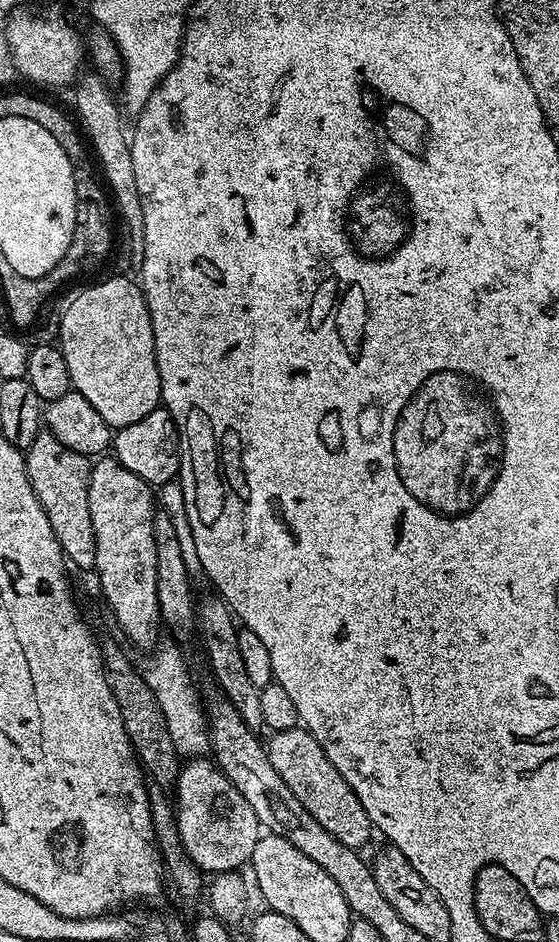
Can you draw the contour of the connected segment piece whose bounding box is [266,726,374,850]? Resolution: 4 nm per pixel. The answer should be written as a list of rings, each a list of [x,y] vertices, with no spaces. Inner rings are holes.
[[[303,726],[272,732],[269,737],[266,747],[270,766],[274,766],[282,782],[290,786],[294,798],[298,798],[298,802],[302,802],[302,806],[310,810],[314,822],[318,822],[322,830],[330,830],[330,834],[334,834],[338,842],[357,850],[363,849],[363,844],[374,836],[372,819],[366,814],[362,802],[358,802],[358,794],[350,790],[346,778],[342,778],[342,774],[334,770],[334,762],[326,758],[320,743]]]

